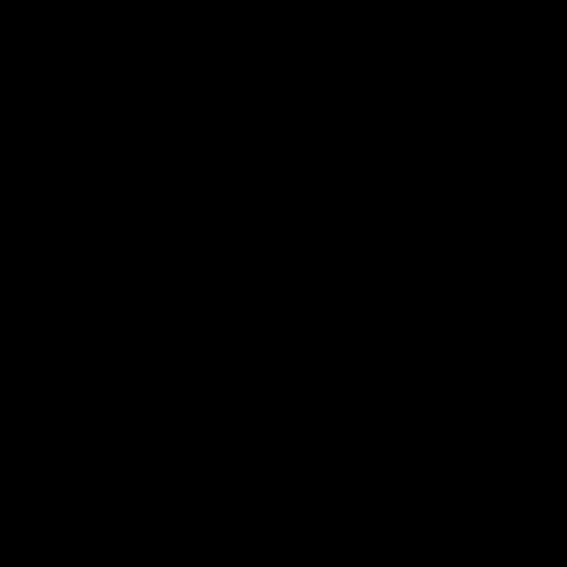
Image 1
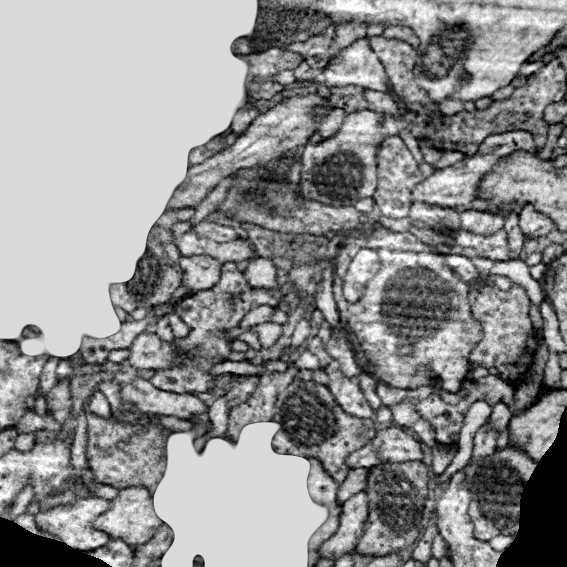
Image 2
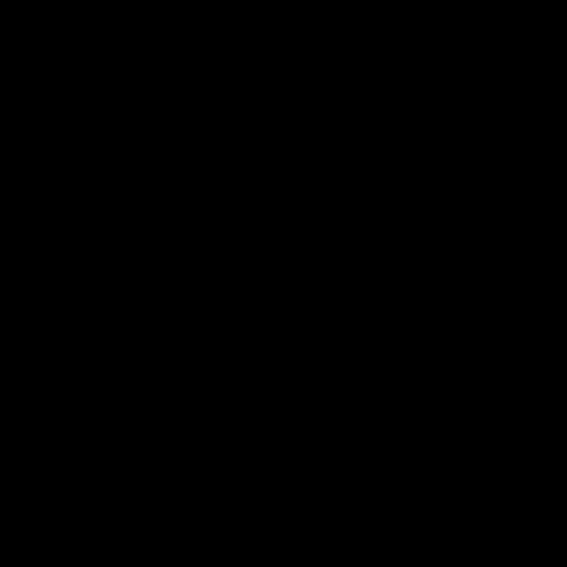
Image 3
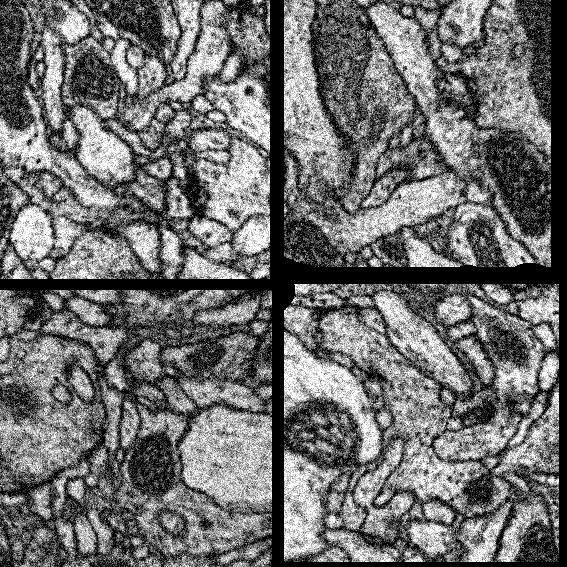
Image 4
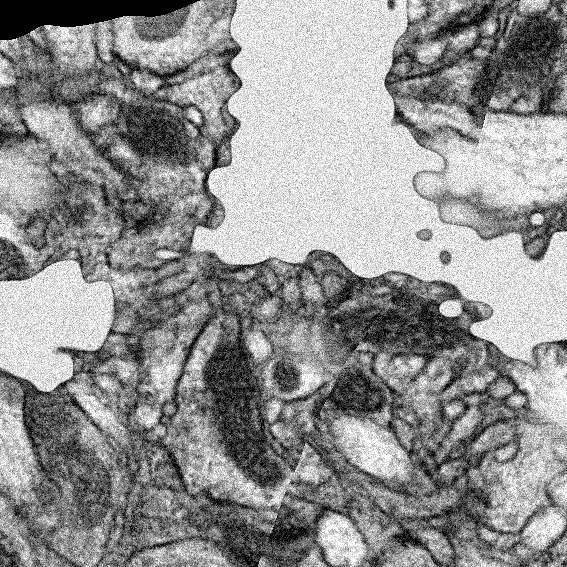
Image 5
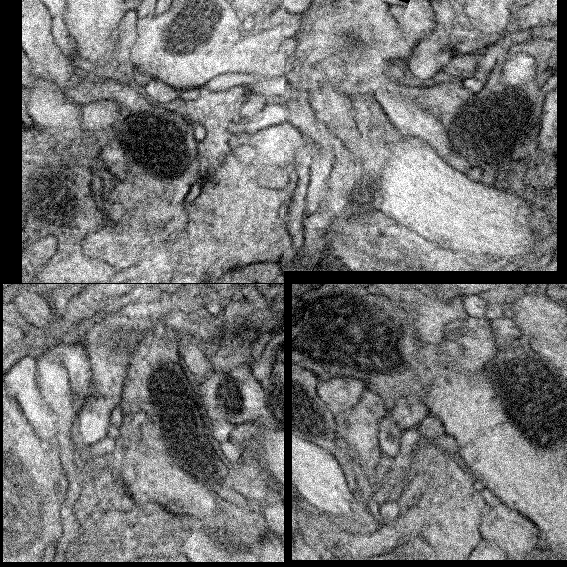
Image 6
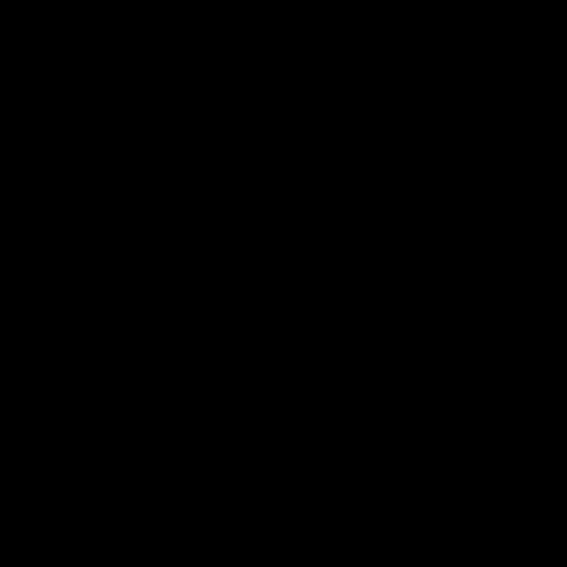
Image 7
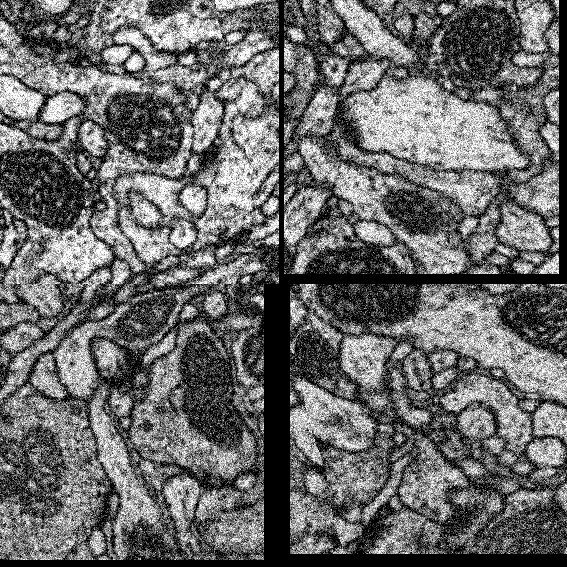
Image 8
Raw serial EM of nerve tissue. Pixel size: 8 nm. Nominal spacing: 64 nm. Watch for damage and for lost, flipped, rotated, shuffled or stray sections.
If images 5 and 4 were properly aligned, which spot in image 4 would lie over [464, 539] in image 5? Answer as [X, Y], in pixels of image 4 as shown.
[179, 228]

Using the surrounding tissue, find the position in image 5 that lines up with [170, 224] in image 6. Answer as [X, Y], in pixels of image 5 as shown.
[198, 211]

